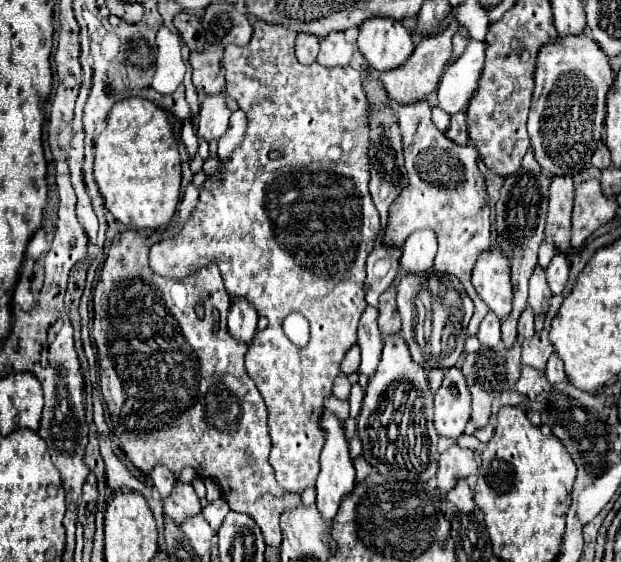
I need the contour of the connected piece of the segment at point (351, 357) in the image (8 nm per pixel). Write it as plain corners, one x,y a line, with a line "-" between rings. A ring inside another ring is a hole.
354,346
354,348
350,348
350,352
346,354
346,358
342,362
342,372
344,374
358,372
358,366
360,366
360,348

